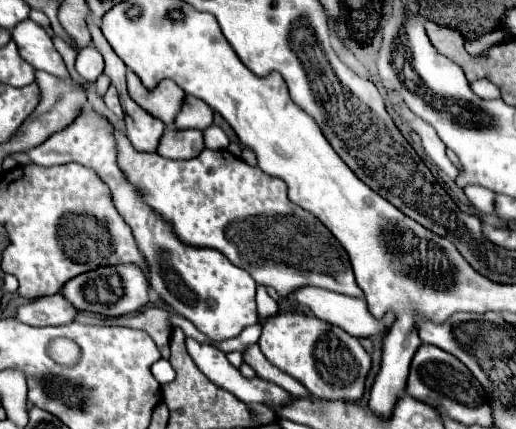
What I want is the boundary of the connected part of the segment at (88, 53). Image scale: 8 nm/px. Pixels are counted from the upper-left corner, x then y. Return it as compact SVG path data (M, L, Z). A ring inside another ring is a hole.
M94 45L84 47L78 53L78 59L76 59L76 71L78 71L78 75L82 79L94 83L98 79L98 75L104 71L104 57L102 57L102 53Z

